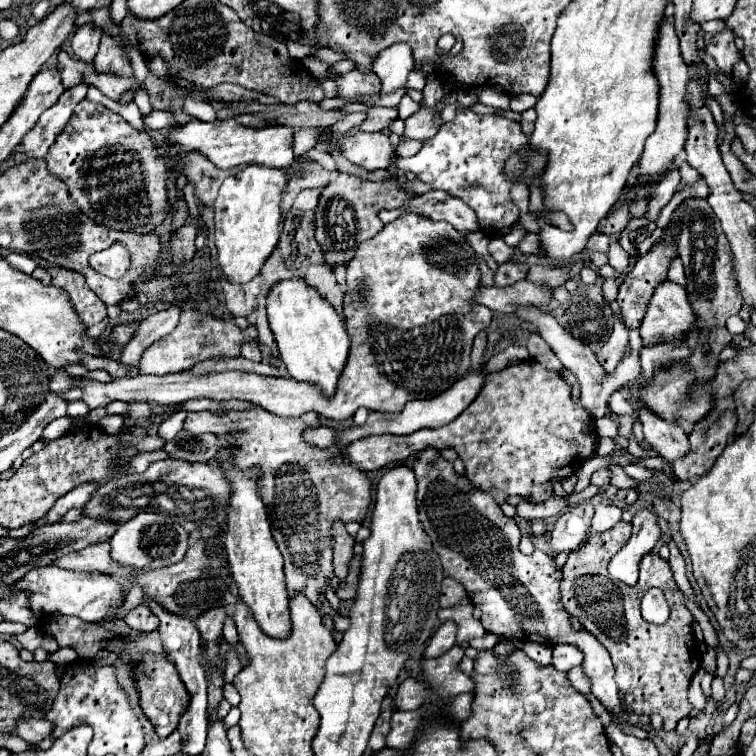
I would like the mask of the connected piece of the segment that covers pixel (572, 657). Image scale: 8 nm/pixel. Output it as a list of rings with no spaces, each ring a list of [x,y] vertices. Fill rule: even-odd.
[[[558,644],[552,652],[552,666],[560,672],[568,672],[574,666],[582,664],[582,652],[570,644]]]

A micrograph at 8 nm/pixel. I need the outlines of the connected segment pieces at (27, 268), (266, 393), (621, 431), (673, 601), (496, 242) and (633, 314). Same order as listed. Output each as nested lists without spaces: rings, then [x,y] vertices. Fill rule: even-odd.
[[[18,252],[8,254],[8,256],[6,256],[6,262],[8,262],[12,268],[16,268],[16,270],[20,270],[20,272],[24,272],[24,274],[32,274],[32,270],[36,268],[36,262],[34,262],[30,256],[18,254]]]
[[[404,212],[394,222],[386,224],[374,238],[362,242],[352,262],[346,264],[348,292],[344,296],[344,322],[350,334],[350,356],[340,376],[336,394],[324,398],[312,384],[298,382],[294,378],[272,378],[252,372],[212,372],[206,376],[192,376],[186,372],[166,376],[134,376],[114,378],[108,384],[96,380],[84,380],[70,384],[70,374],[56,372],[50,378],[50,390],[66,400],[84,400],[88,408],[106,406],[112,400],[122,402],[156,402],[156,404],[180,404],[192,398],[212,400],[250,400],[278,416],[302,416],[304,412],[318,412],[332,420],[350,418],[360,406],[378,412],[400,412],[406,402],[416,398],[434,398],[458,382],[470,368],[470,350],[474,336],[488,328],[492,312],[486,306],[474,302],[474,292],[480,282],[474,250],[468,246],[464,234],[448,226],[448,222],[434,222],[420,214]]]
[[[610,416],[610,418],[614,418],[616,422],[618,422],[618,436],[622,436],[622,438],[632,438],[632,424],[634,424],[634,418],[628,418],[628,416]]]
[[[620,520],[614,528],[594,534],[584,546],[570,552],[560,580],[560,596],[566,612],[580,618],[582,626],[590,630],[600,644],[610,652],[616,668],[616,684],[624,694],[624,708],[628,714],[660,714],[664,730],[674,730],[676,724],[690,714],[686,690],[700,668],[700,648],[692,636],[692,612],[686,608],[684,592],[674,582],[672,570],[656,552],[644,554],[644,568],[636,586],[612,584],[606,566],[610,558],[628,542],[630,522]],[[652,586],[660,588],[670,604],[670,618],[666,624],[650,624],[640,614],[640,600]]]
[[[492,238],[490,244],[488,244],[488,252],[490,252],[490,256],[492,256],[498,264],[502,264],[502,262],[508,262],[508,260],[512,258],[514,248],[508,246],[502,238]]]
[[[666,230],[666,244],[654,244],[652,250],[638,258],[636,266],[630,270],[626,280],[622,282],[618,290],[616,302],[622,310],[622,322],[628,330],[638,328],[644,310],[648,306],[648,300],[652,298],[652,292],[656,284],[666,280],[668,264],[676,256],[676,246],[672,244],[672,232]]]

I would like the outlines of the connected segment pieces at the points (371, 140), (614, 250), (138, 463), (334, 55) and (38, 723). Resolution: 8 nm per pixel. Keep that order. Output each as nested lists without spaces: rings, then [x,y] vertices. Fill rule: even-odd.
[[[356,132],[350,138],[340,142],[344,156],[364,166],[366,170],[387,170],[389,160],[397,155],[397,149],[391,144],[389,136],[382,132]]]
[[[612,236],[610,238],[610,248],[608,248],[608,264],[616,270],[616,272],[624,272],[630,264],[628,254],[624,252],[624,248],[620,248],[618,240]]]
[[[164,450],[136,454],[136,458],[132,458],[132,472],[144,472],[152,462],[156,462],[156,460],[164,460],[166,456],[168,456],[168,454],[166,454]]]
[[[322,48],[322,50],[314,52],[314,54],[310,54],[310,58],[316,58],[316,60],[320,60],[320,62],[324,62],[324,64],[334,64],[334,62],[342,60],[344,56],[342,56],[342,54],[338,54],[338,52],[334,52],[334,50]]]
[[[36,718],[20,720],[16,724],[14,734],[18,734],[28,744],[38,744],[38,742],[42,742],[42,738],[46,738],[46,736],[52,734],[52,722],[48,722],[48,720],[36,720]]]

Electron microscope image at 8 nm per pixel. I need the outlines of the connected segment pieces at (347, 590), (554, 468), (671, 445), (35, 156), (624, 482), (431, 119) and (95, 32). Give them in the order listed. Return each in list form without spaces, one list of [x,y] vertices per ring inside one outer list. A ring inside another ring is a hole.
[[[348,570],[346,578],[344,578],[344,580],[338,584],[338,588],[336,588],[336,596],[342,598],[342,600],[350,600],[350,598],[354,598],[356,582],[358,582],[358,572]]]
[[[526,360],[516,366],[508,366],[502,372],[486,374],[484,386],[474,398],[474,402],[450,424],[442,428],[422,428],[408,436],[392,436],[392,434],[380,434],[380,436],[368,436],[362,440],[352,442],[344,448],[344,456],[350,458],[352,464],[360,466],[362,470],[378,470],[388,464],[398,464],[416,452],[432,446],[432,448],[454,448],[460,456],[460,460],[466,466],[466,478],[482,488],[498,488],[504,494],[530,494],[530,488],[534,484],[544,484],[554,478],[566,478],[572,476],[584,460],[588,460],[594,454],[594,440],[596,440],[596,428],[592,416],[582,408],[582,404],[572,404],[570,398],[572,388],[564,382],[564,378],[556,372],[546,370],[536,360]]]
[[[638,406],[638,418],[644,426],[644,440],[668,462],[684,456],[688,452],[688,434],[676,422],[668,422],[648,410],[646,406]]]
[[[80,82],[78,86],[72,86],[68,90],[64,90],[64,94],[58,98],[56,106],[50,106],[40,120],[36,122],[36,126],[22,138],[22,148],[24,148],[24,158],[26,160],[44,160],[54,138],[60,134],[60,130],[64,130],[64,126],[68,124],[68,118],[72,116],[74,106],[86,96],[88,84]]]
[[[610,464],[608,470],[610,470],[610,484],[614,484],[616,488],[636,488],[638,486],[638,482],[634,478],[626,476],[626,472],[622,470],[622,466]]]
[[[422,108],[410,118],[406,118],[406,130],[402,134],[404,140],[428,140],[440,130],[440,116],[434,114],[432,108]]]
[[[80,26],[76,30],[76,34],[72,36],[72,50],[74,50],[74,54],[82,62],[92,62],[96,52],[98,52],[100,36],[102,36],[102,32],[98,28],[94,28],[94,26]]]

